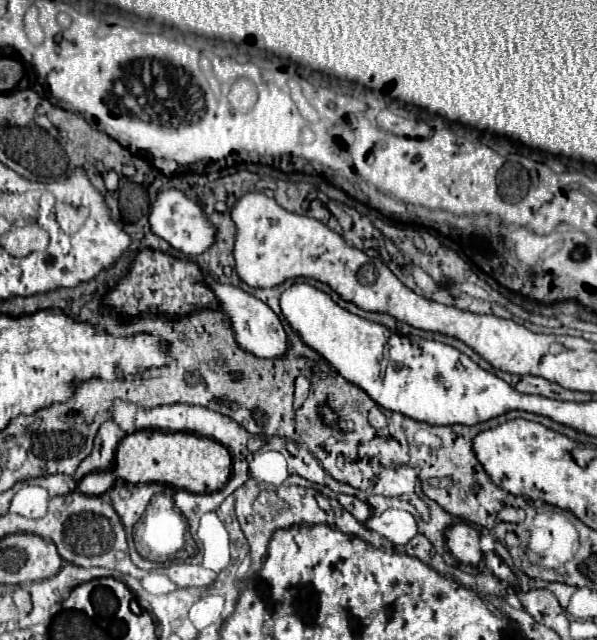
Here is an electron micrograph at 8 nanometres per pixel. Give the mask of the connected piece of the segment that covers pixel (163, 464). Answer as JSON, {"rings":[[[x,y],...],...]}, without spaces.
{"rings":[[[134,431],[126,435],[116,451],[114,467],[110,471],[96,471],[86,475],[78,489],[86,495],[106,493],[118,479],[126,483],[166,483],[190,493],[218,491],[230,477],[232,457],[220,443],[192,435],[192,433],[164,433],[164,431]]]}

